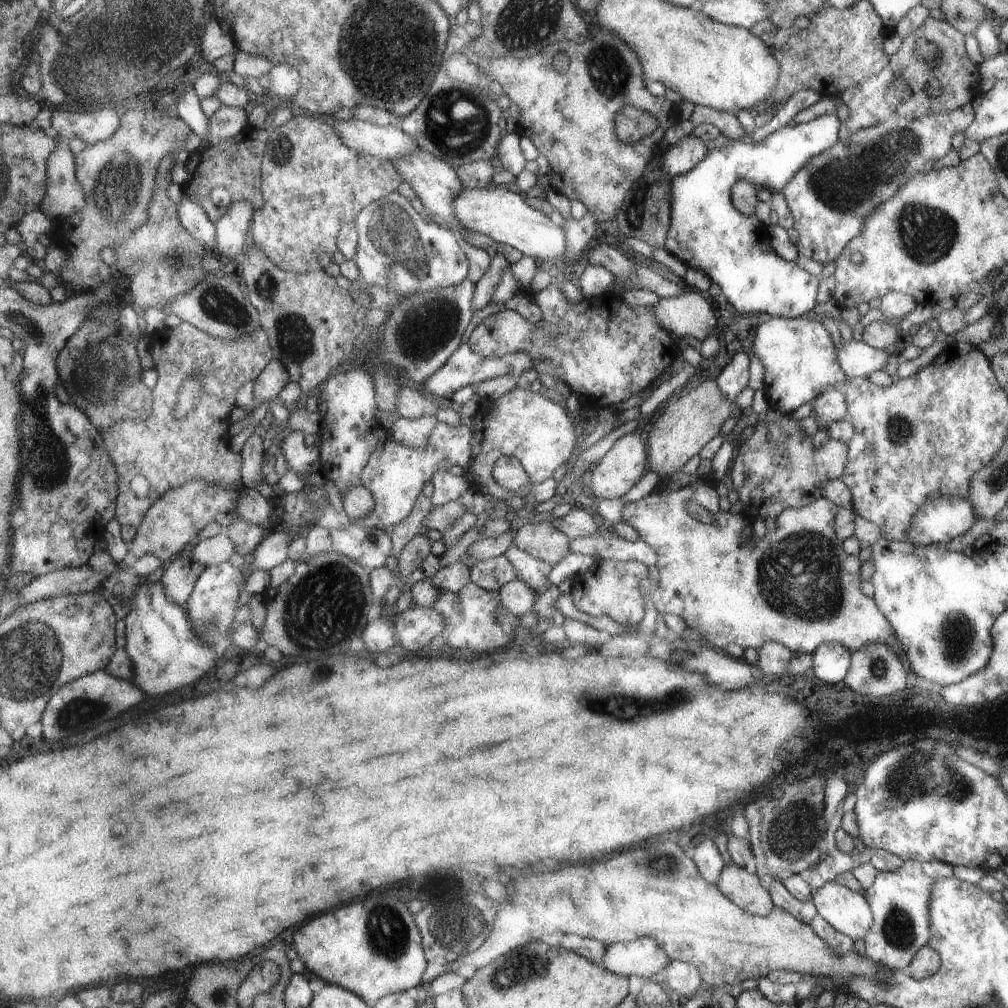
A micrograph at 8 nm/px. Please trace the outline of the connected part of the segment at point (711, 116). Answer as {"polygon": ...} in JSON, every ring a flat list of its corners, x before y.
{"polygon":[[695,104,692,112,690,118,692,124,697,126,702,122,710,122,718,128,722,138,741,139,747,136,739,118,732,112,706,107,702,104]]}

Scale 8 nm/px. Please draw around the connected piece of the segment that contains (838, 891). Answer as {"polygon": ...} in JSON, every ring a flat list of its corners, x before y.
{"polygon":[[835,881,816,888,810,901,817,915,853,940,863,938,870,927,872,918,865,897]]}

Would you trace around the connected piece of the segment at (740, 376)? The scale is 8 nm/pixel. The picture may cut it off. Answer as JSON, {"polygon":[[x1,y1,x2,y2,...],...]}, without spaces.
{"polygon":[[743,351,737,352,716,377,719,388,727,395,727,398,730,398,730,401,735,406,735,414,731,417,742,414,735,400,748,387,751,372,750,355]]}

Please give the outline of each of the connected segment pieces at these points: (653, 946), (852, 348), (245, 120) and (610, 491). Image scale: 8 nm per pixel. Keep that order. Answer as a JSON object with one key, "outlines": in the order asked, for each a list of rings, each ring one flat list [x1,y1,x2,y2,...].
{"outlines":[[[643,937,612,944,599,965,626,977,634,974,647,982,655,974,663,973,671,959,654,938]],[[850,339,842,342,841,346,836,351,834,350,834,355,836,356,836,363,845,377,867,377,871,372,879,370,883,366,890,351,893,350,879,350,870,347,861,340]],[[223,105,208,122,208,142,211,145,237,137,249,124,249,110]],[[637,429,623,435,604,454,602,459,590,468,592,471,591,484,586,491,594,500,623,498,649,471,648,462,648,442,643,440,641,431]]]}

